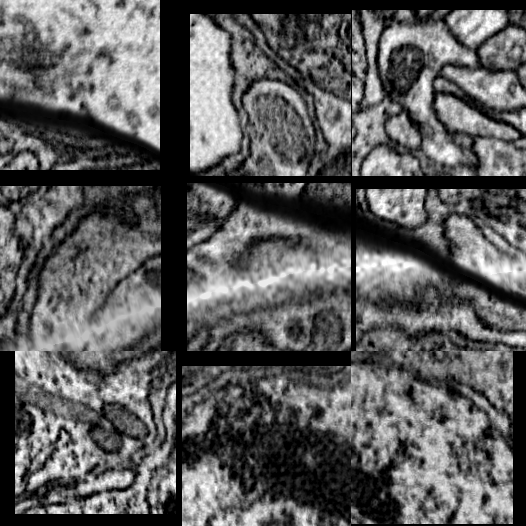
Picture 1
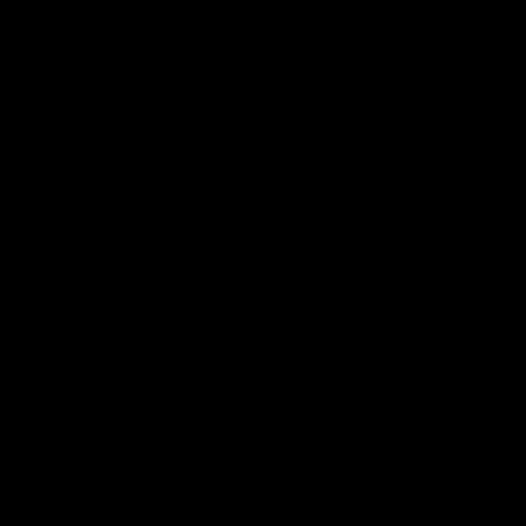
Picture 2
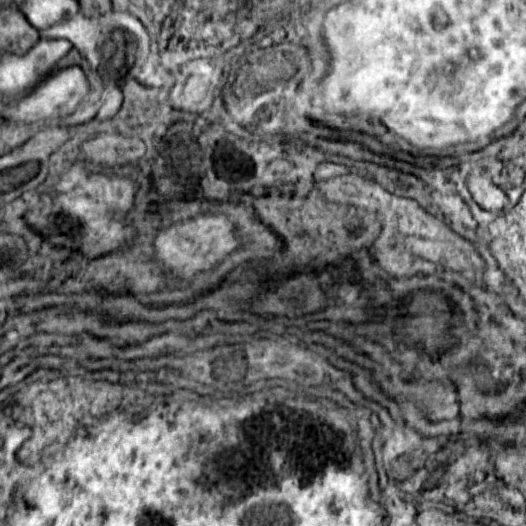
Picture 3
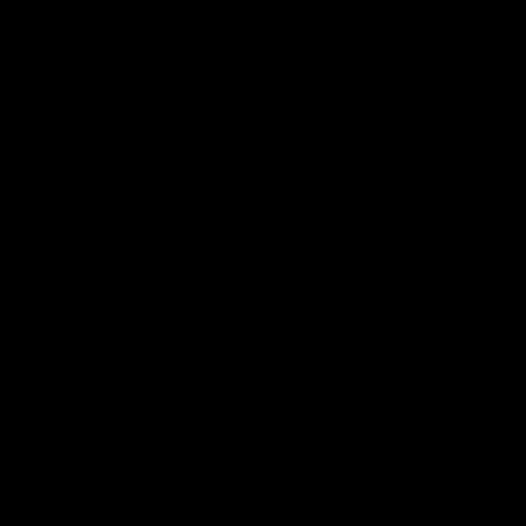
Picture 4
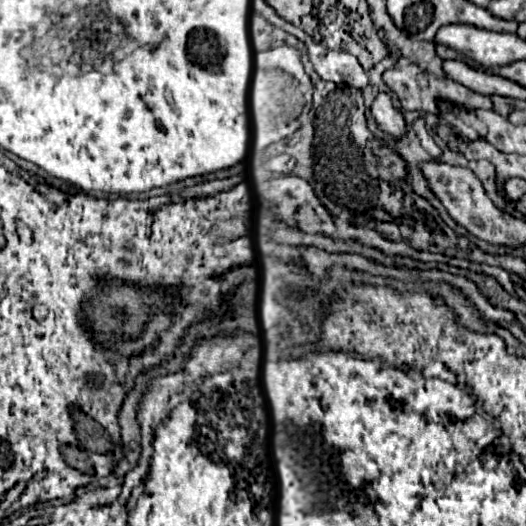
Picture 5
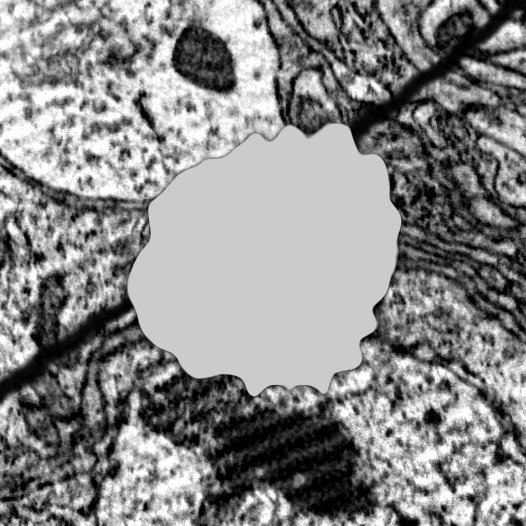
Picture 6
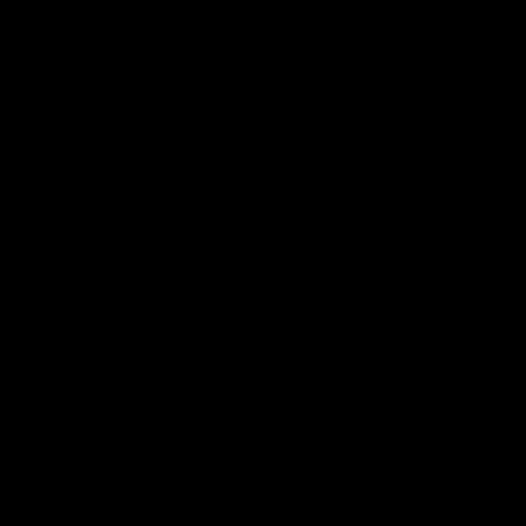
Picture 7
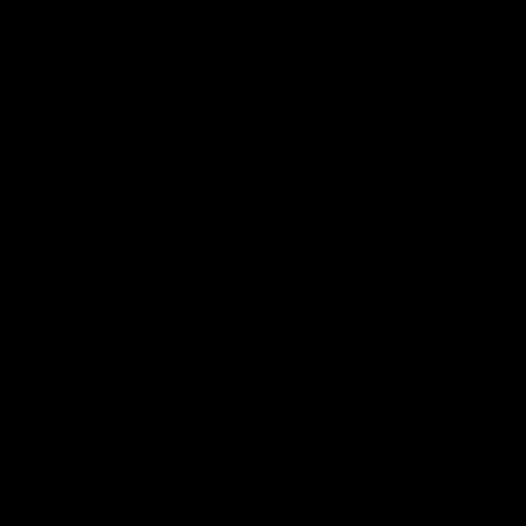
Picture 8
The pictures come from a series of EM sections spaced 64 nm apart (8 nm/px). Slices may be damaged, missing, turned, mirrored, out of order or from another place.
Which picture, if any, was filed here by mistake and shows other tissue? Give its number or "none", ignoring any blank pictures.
none

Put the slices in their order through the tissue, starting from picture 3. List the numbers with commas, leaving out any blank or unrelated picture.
3, 1, 5, 6

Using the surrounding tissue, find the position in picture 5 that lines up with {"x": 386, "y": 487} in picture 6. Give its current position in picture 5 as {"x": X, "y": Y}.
{"x": 376, "y": 487}

